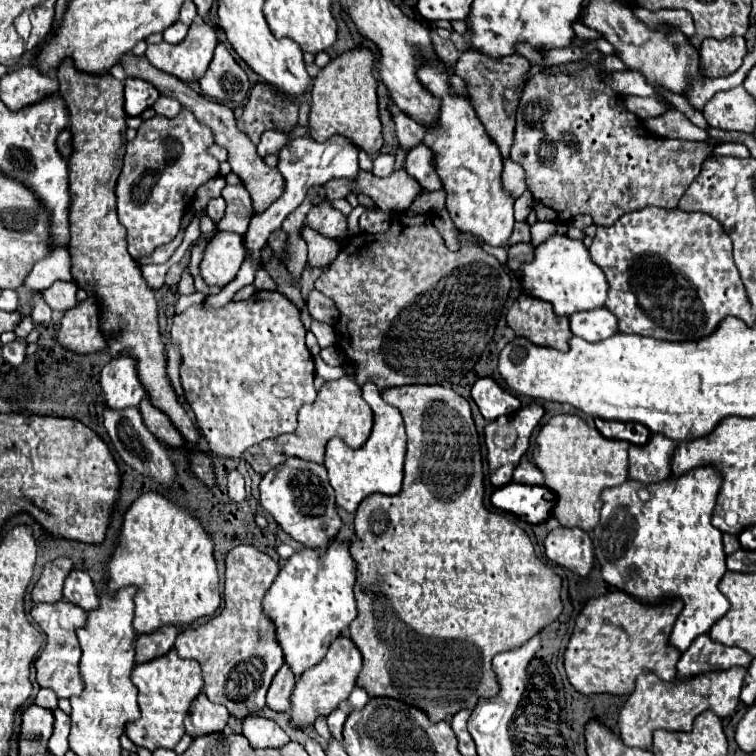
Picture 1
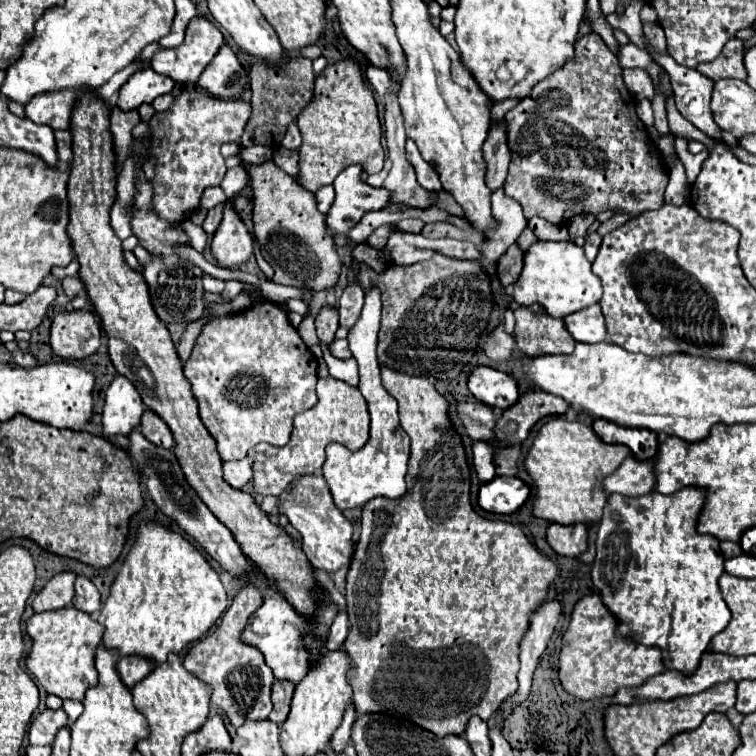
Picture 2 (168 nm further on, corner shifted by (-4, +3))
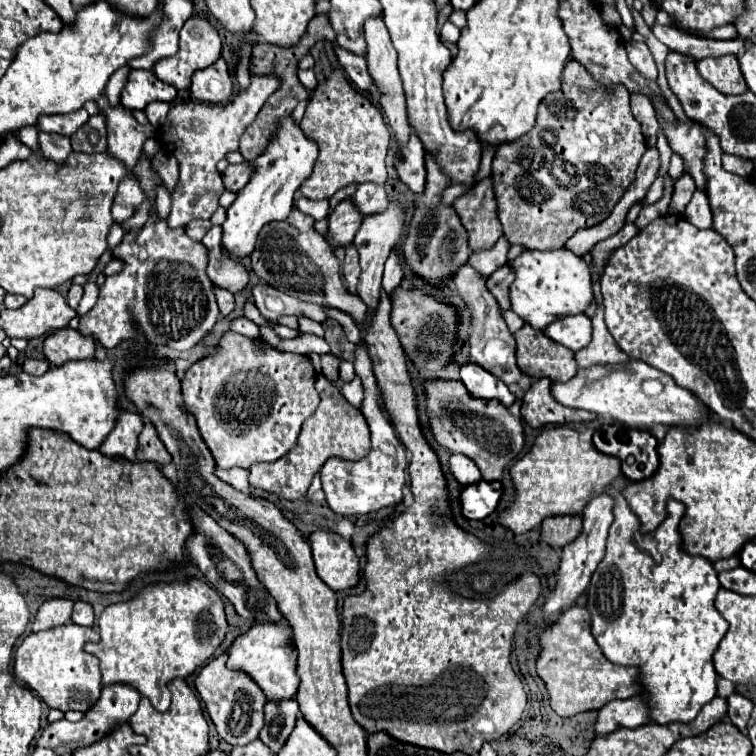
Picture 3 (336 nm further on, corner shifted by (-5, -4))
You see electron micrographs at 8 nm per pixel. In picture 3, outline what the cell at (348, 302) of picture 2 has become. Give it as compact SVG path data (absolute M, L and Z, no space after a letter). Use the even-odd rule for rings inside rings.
M354 245L346 247L346 257L342 263L342 271L344 271L344 279L348 283L348 289L352 293L356 293L356 281L360 277L360 265L358 265L358 251Z

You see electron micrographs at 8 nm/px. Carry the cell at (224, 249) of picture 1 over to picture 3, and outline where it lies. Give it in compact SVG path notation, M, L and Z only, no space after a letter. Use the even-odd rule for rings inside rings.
M290 115L280 119L280 127L276 135L270 139L268 147L260 157L252 161L252 179L236 195L236 201L226 211L226 221L222 225L224 229L222 243L230 255L238 255L238 257L250 255L256 237L266 223L288 219L294 205L292 201L294 193L310 177L316 157L318 157L318 145L314 143L314 139L306 137L306 133Z

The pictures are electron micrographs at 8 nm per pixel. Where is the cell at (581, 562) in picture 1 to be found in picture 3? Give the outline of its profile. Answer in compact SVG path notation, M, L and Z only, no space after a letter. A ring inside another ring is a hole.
M556 515L550 519L544 519L540 535L542 539L554 547L554 549L562 549L564 545L568 545L570 541L574 541L582 531L582 517L580 515Z

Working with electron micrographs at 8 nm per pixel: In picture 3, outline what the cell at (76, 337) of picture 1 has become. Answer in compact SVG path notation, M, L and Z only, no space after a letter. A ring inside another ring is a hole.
M60 329L44 341L44 355L52 365L64 365L70 359L92 359L96 341L74 329Z

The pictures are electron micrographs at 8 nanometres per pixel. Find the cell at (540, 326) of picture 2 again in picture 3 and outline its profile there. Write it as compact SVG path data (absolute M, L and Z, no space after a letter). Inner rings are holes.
M524 325L514 333L516 339L516 363L522 373L540 379L550 377L554 381L570 381L576 375L574 351L554 343L542 331Z

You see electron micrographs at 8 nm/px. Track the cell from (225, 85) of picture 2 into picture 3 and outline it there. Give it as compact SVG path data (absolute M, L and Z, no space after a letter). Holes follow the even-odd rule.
M220 57L208 69L196 71L196 75L192 75L190 91L204 103L228 103L232 97L232 75L226 61Z

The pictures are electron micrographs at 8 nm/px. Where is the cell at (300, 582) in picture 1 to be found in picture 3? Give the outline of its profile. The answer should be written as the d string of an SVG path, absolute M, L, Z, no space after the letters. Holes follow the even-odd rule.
M284 621L282 625L276 623L256 623L250 631L238 635L230 649L228 649L228 667L234 671L244 671L252 677L258 687L264 691L268 701L282 701L294 699L298 691L298 675L296 675L296 651L290 641L292 629Z

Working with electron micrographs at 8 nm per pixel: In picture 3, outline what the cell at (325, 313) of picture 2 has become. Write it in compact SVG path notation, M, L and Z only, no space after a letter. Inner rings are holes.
M322 355L322 375L332 383L338 381L338 365L340 361L334 355Z

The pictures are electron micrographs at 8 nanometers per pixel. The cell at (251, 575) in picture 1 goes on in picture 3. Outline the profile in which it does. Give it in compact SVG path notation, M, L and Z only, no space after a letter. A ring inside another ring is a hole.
M226 653L218 659L206 663L196 677L196 689L204 701L204 707L216 725L220 739L230 745L248 745L254 741L264 725L264 705L266 697L262 689L242 671L230 671L226 667Z

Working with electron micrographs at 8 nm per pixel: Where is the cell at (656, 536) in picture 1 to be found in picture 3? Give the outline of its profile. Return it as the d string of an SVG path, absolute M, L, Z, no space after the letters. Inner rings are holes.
M614 493L614 523L610 527L610 535L608 535L608 545L606 545L606 557L600 561L598 569L594 571L592 575L592 581L588 585L588 605L586 609L590 611L590 627L592 627L592 635L598 643L598 647L602 649L604 657L612 663L618 663L618 665L628 665L628 667L638 667L638 683L642 687L642 695L644 699L648 701L648 715L650 715L650 721L658 723L658 725L668 725L668 723L690 723L698 711L710 703L714 697L716 697L716 681L718 681L718 675L716 675L716 669L712 665L712 655L718 647L718 643L722 641L722 637L726 635L728 631L728 621L722 619L722 615L718 613L718 609L714 607L714 597L720 589L720 583L718 583L718 575L712 567L712 563L708 559L702 559L702 557L692 557L692 555L686 555L682 549L680 549L680 531L678 531L678 523L684 515L684 505L678 503L678 501L670 501L668 503L668 517L666 521L656 529L656 537L650 537L650 535L642 535L640 533L640 521L636 519L636 515L630 511L626 499L620 495L620 493Z

